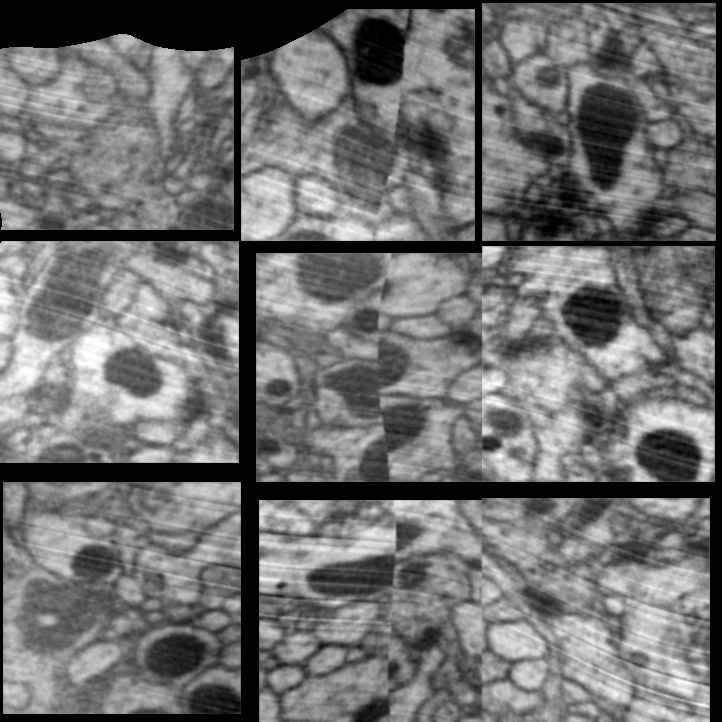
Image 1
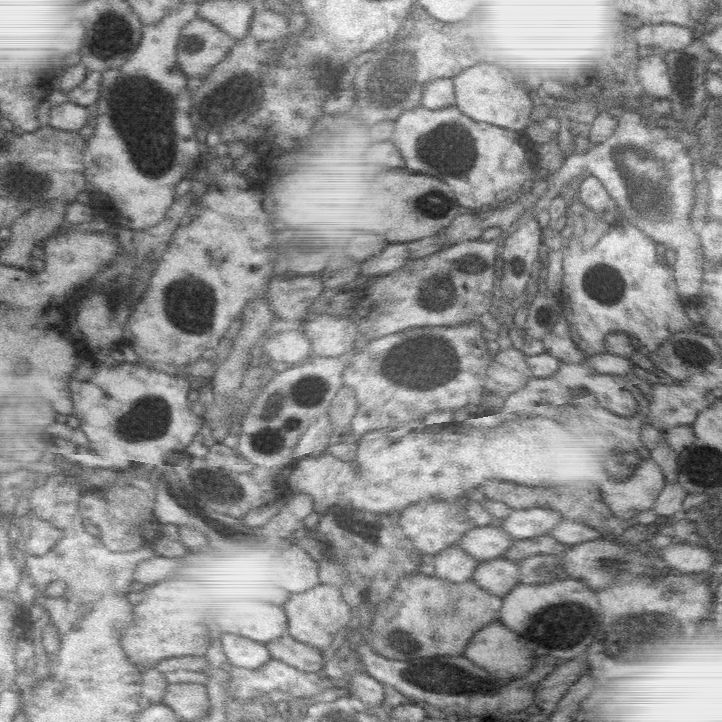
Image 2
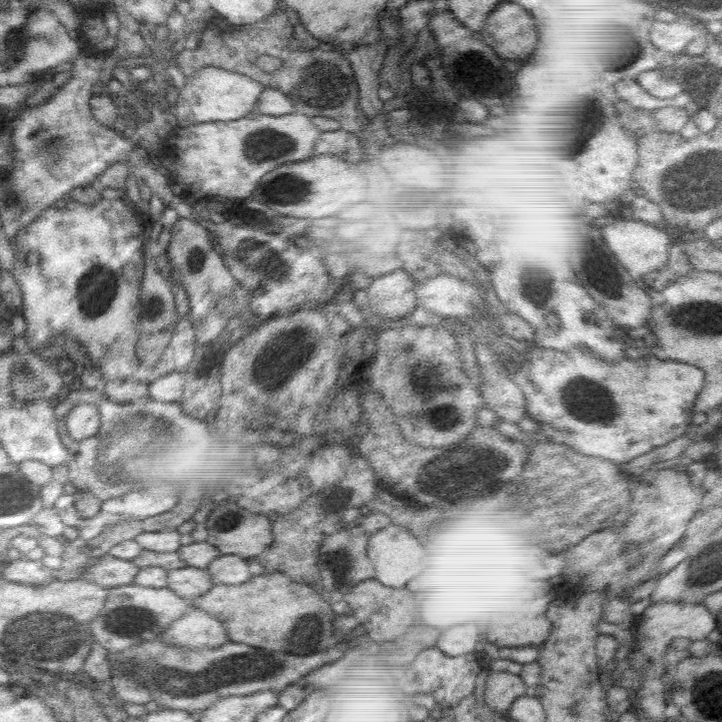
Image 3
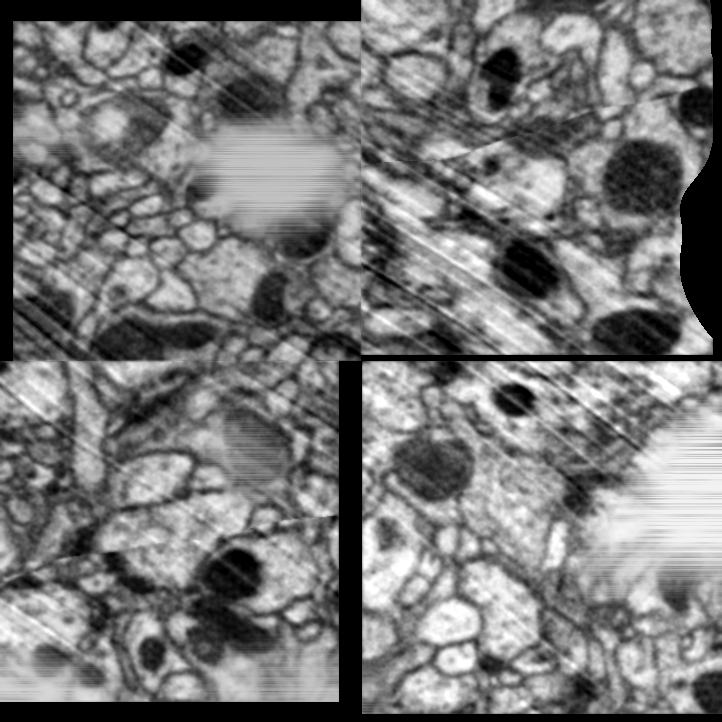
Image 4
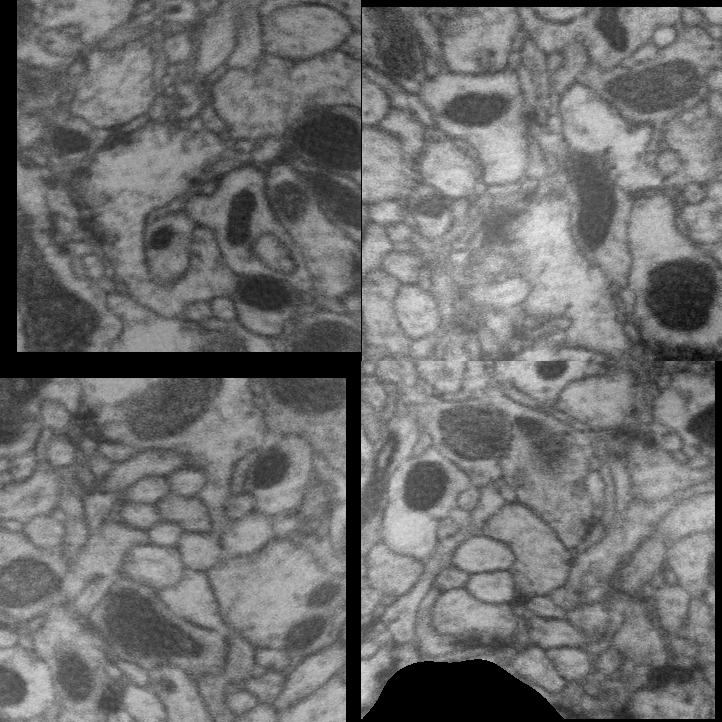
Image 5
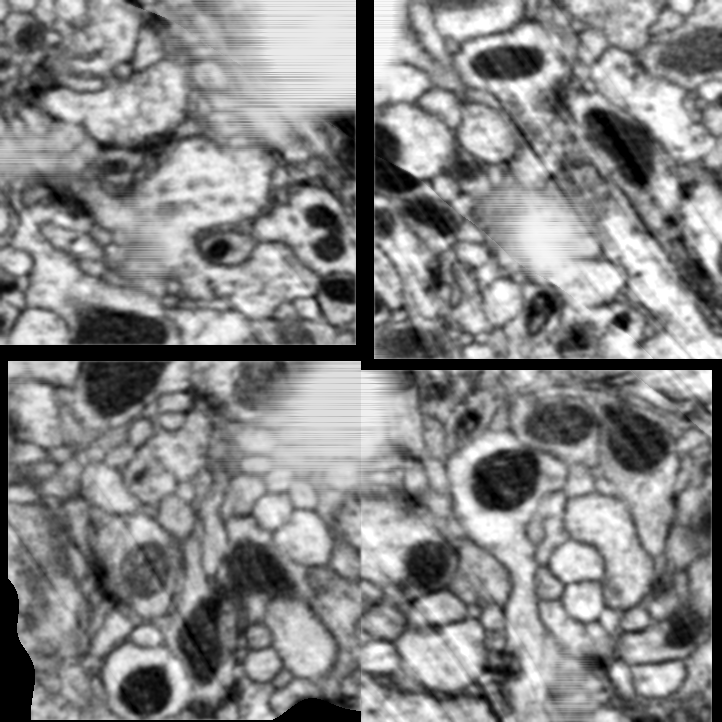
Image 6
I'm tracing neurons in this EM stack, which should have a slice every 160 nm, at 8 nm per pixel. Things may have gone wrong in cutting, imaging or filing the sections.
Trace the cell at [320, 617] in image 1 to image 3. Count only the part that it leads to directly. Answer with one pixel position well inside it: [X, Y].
[235, 531]

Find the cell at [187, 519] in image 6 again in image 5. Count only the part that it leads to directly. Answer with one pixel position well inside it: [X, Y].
[45, 532]

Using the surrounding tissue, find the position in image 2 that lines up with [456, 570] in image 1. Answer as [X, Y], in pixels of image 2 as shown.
[333, 546]

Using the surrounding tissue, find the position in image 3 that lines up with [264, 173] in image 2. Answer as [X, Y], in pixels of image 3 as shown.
[451, 141]

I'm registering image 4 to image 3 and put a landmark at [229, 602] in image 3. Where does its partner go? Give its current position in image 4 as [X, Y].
[192, 271]

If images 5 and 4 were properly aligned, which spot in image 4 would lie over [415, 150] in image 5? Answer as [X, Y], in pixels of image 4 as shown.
[320, 540]

